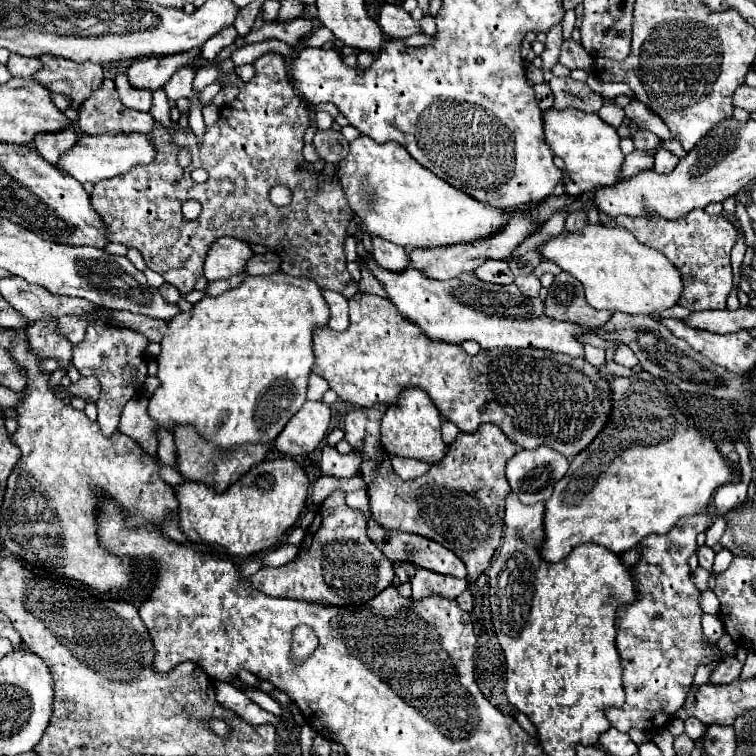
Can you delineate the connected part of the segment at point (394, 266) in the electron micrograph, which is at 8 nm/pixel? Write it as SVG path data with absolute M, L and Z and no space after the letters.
M371 238L373 244L373 258L379 262L379 266L387 270L401 270L409 264L405 250L395 246L393 242L387 242L383 238Z

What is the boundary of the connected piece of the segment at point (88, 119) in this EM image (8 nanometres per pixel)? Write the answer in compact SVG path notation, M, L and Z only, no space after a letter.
M105 78L99 90L95 90L95 94L83 102L77 126L79 132L85 134L121 134L131 130L149 134L155 128L155 120L149 112L137 112L119 106L113 80Z

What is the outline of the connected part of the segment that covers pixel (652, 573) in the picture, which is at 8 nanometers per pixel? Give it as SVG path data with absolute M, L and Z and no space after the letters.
M703 514L703 518L689 518L687 522L679 522L671 534L643 538L639 544L641 562L633 568L639 598L617 610L615 624L627 700L621 712L619 708L607 708L607 720L621 732L631 728L649 732L669 724L675 710L683 706L697 668L723 660L723 652L707 642L703 634L701 592L695 588L687 564L689 556L697 550L697 534L705 532L709 522L709 514Z

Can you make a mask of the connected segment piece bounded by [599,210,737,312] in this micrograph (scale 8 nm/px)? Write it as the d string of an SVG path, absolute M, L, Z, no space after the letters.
M693 210L687 214L687 218L679 218L675 222L667 222L665 218L603 218L599 214L603 224L615 222L619 226L625 226L639 242L657 248L663 252L683 274L685 290L683 298L679 300L681 306L695 310L723 310L729 292L733 290L733 274L731 274L731 262L729 252L735 244L737 230L733 224L723 216L709 216L705 210Z

